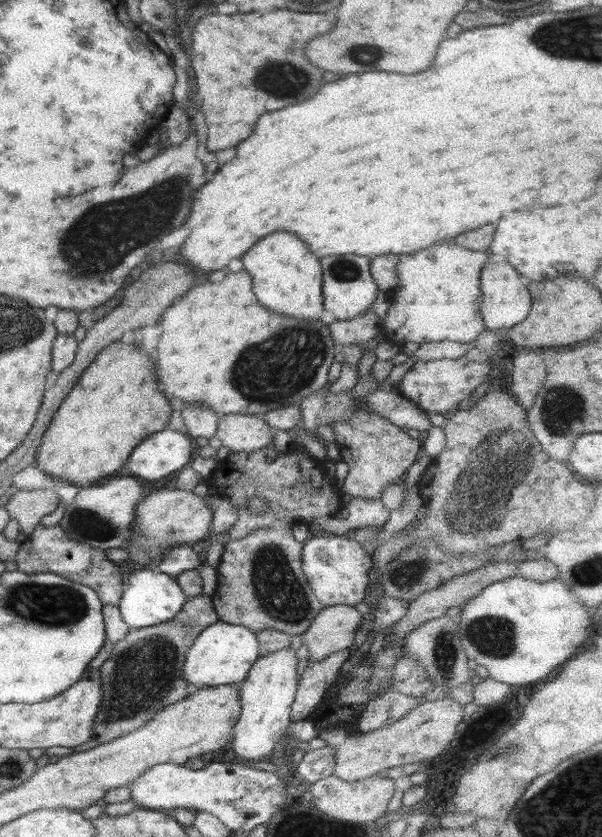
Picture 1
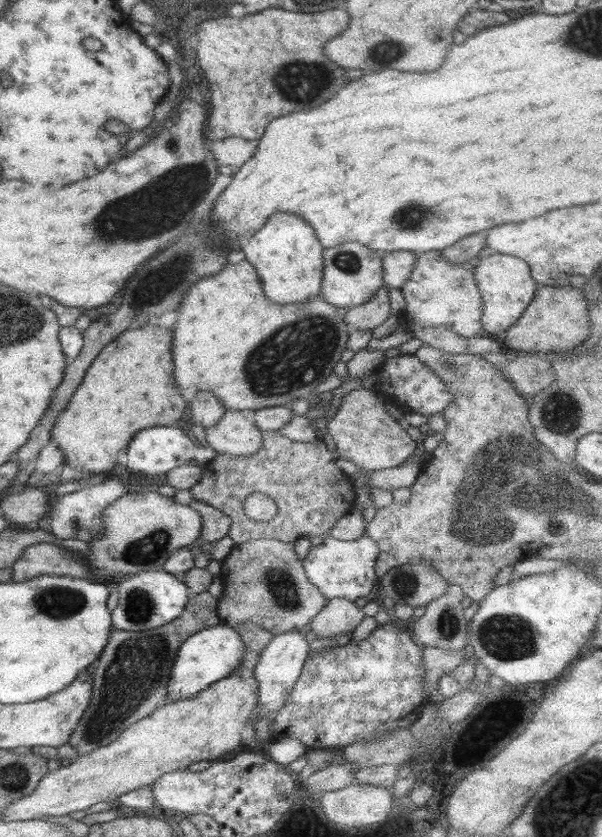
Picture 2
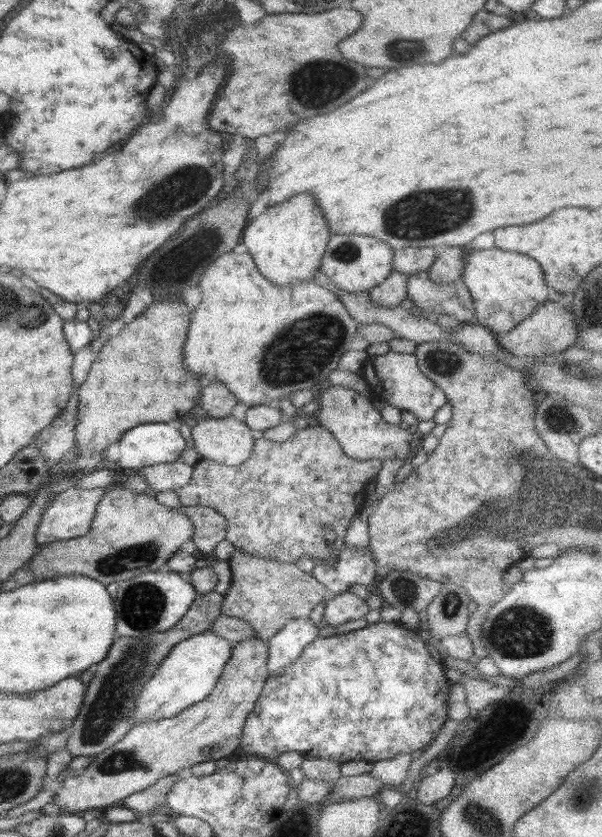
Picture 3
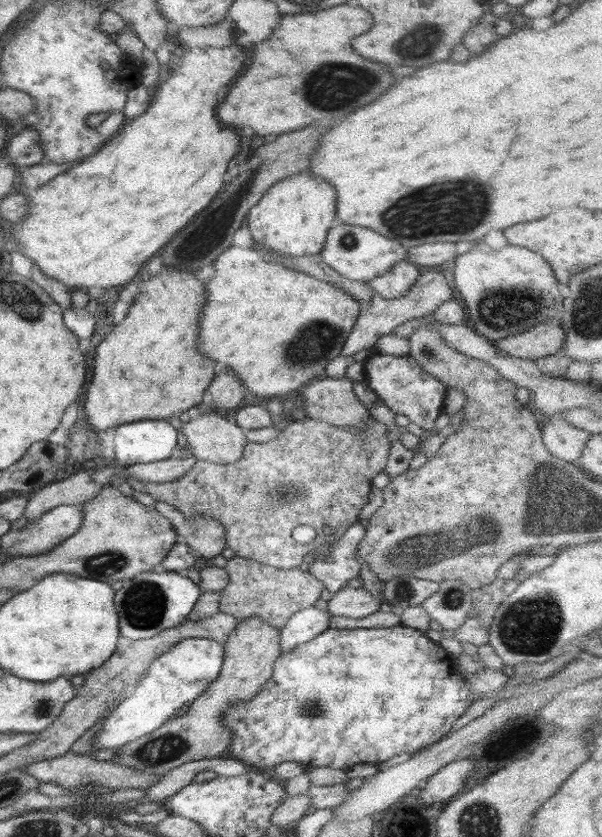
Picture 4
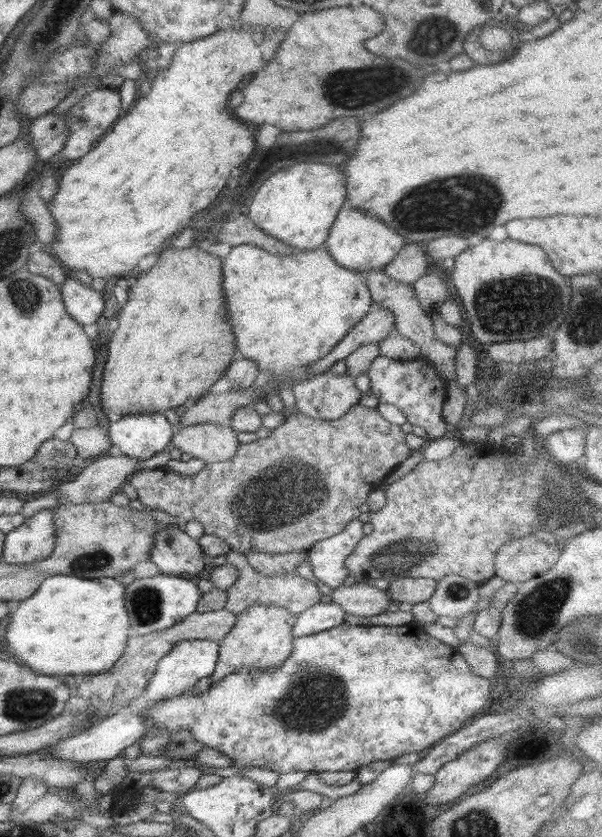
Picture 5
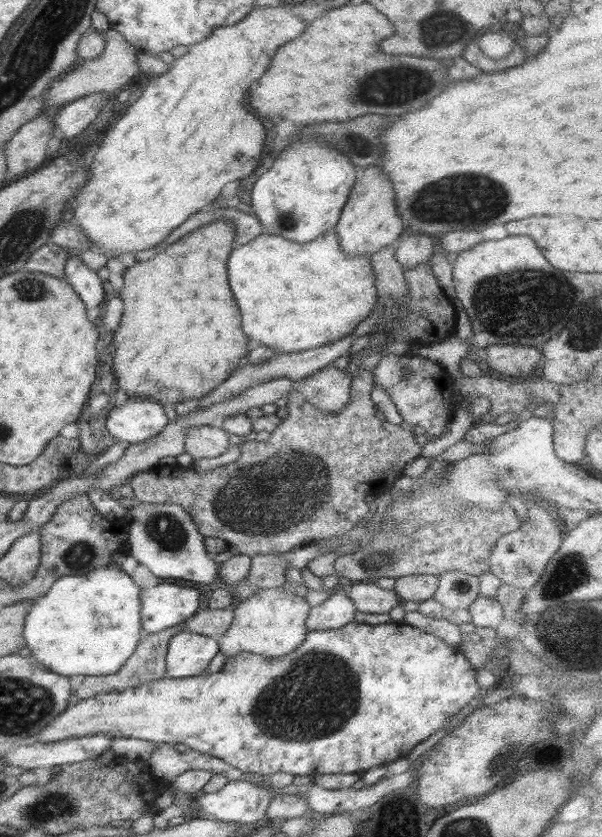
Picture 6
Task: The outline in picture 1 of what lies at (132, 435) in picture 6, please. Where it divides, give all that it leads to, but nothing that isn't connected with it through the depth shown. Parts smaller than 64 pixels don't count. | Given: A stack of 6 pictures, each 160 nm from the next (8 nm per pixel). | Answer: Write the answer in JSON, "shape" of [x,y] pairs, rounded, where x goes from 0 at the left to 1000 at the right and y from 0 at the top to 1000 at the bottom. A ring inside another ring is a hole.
{"shape":[[[269,514],[239,523],[213,547],[206,557],[223,571],[266,573],[289,563],[302,563],[319,542],[312,520]]]}

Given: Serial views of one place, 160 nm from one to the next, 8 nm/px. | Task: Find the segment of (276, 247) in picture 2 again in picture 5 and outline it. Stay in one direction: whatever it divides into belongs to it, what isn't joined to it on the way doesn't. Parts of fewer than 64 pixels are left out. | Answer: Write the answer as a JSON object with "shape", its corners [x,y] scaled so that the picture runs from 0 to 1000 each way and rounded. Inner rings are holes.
{"shape":[[[497,194],[452,207],[425,228],[412,245],[410,259],[432,275],[492,297],[522,299],[535,294],[555,269],[558,257],[576,238],[576,210],[563,200],[542,195]]]}

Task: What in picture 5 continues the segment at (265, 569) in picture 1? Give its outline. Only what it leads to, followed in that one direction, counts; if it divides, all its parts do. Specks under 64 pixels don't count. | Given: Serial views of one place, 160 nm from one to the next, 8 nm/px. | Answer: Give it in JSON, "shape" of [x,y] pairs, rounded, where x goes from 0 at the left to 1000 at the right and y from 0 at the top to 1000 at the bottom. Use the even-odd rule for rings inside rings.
{"shape":[[[384,656],[375,661],[375,667],[377,671],[387,674],[385,676],[395,681],[395,692],[384,703],[375,705],[377,718],[374,728],[385,731],[385,734],[394,735],[409,725],[429,720],[434,723],[463,724],[493,735],[515,726],[515,724],[522,724],[522,722],[532,719],[535,708],[528,706],[527,698],[500,691],[492,682],[445,689],[415,677],[407,661]]]}

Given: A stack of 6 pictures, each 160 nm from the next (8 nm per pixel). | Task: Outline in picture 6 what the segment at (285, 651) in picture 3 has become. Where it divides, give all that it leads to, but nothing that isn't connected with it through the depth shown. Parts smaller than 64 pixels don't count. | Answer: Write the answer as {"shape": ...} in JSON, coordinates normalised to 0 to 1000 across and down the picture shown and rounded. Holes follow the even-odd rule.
{"shape":[[[550,706],[545,716],[513,729],[508,748],[513,754],[565,751],[585,743],[591,732],[575,706]]]}

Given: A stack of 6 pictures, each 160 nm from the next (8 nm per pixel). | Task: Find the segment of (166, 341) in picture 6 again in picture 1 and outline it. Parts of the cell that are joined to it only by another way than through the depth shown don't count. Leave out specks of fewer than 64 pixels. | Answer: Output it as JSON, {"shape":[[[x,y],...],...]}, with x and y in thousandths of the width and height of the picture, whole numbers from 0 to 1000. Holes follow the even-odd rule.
{"shape":[[[199,406],[174,413],[90,493],[58,544],[60,559],[83,570],[103,572],[106,577],[140,582],[140,578],[163,576],[206,557],[219,538],[246,520],[274,514],[286,497],[279,478],[262,466],[266,459],[256,442],[259,432],[223,410],[213,411]]]}

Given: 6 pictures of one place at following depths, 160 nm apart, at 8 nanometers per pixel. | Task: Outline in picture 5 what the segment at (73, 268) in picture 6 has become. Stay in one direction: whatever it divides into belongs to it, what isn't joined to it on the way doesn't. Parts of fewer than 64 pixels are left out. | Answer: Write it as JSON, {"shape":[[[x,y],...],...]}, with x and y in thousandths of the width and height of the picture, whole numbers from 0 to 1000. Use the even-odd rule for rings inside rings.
{"shape":[[[115,327],[100,345],[106,366],[126,385],[143,389],[163,382],[173,370],[173,357],[143,333]]]}

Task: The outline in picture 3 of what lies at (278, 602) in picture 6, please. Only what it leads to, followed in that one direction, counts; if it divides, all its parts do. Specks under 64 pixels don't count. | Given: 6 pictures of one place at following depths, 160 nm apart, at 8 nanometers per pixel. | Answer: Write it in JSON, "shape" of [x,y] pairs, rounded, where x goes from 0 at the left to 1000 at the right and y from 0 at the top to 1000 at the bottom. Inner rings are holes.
{"shape":[[[434,761],[389,769],[359,820],[339,836],[296,851],[286,858],[223,866],[203,884],[169,897],[140,920],[100,931],[91,962],[116,971],[146,965],[183,964],[211,951],[252,939],[264,930],[329,910],[360,909],[395,894],[409,860],[427,841],[447,809],[445,771]]]}

